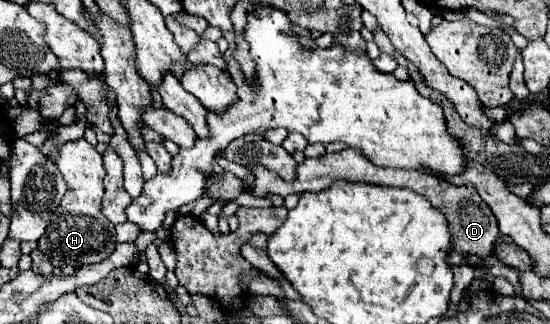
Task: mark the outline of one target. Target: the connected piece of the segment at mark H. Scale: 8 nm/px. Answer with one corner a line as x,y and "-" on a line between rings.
85,139
67,141
59,149
59,159
55,163
63,173
63,179
67,181
71,193
65,193
59,209
55,209
55,213
51,215
51,223
39,239
37,249
49,257
53,267
61,269
65,275
73,275
79,267
99,263
115,251
115,227
111,221
107,221
107,217
101,211
105,195
105,169
97,149

